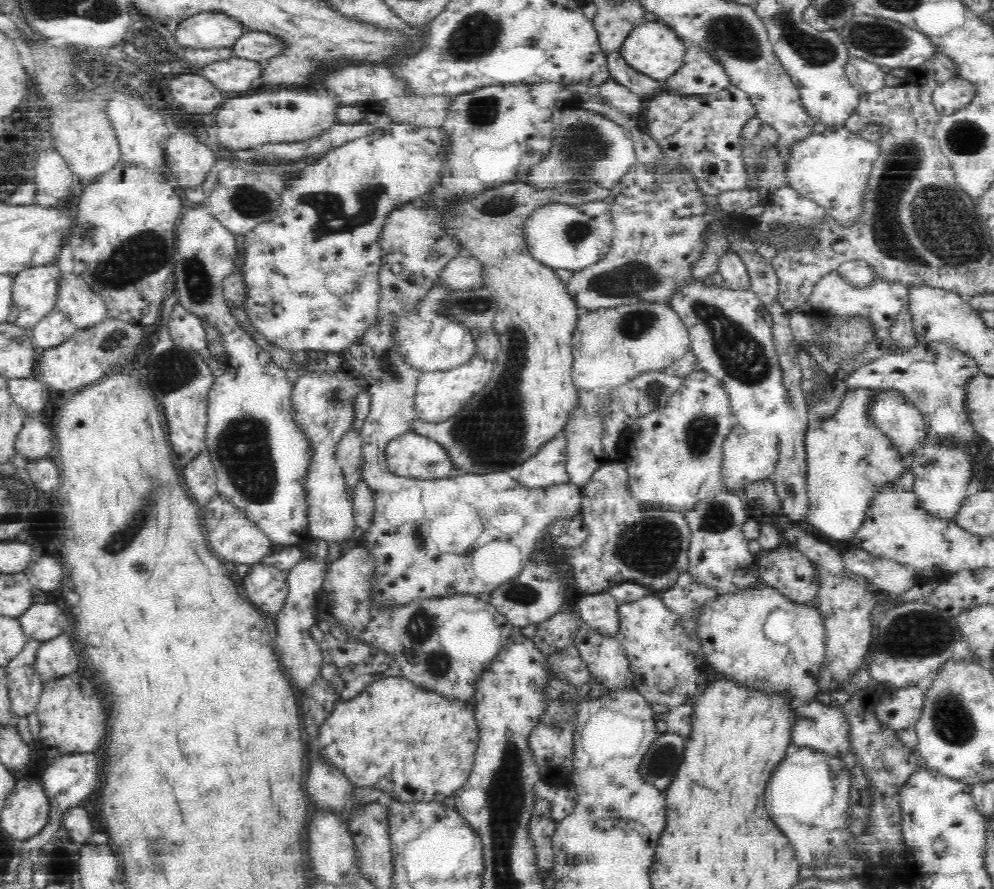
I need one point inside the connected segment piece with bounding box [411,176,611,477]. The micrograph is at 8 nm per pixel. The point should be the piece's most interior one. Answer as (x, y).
(531, 396)

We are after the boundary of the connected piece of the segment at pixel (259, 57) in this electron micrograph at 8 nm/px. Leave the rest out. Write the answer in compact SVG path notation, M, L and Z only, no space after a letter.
M244 31L231 47L234 58L264 63L280 54L283 45L272 36L264 32Z

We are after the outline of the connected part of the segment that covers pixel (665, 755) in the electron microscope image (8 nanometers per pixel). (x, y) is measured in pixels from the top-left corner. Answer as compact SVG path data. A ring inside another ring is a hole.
M661 734L648 749L639 768L639 773L648 784L666 790L680 766L686 740L674 734Z

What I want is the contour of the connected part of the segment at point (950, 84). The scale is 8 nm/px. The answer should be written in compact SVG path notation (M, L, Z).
M956 75L935 88L932 102L939 112L946 115L971 103L976 95L977 83Z

